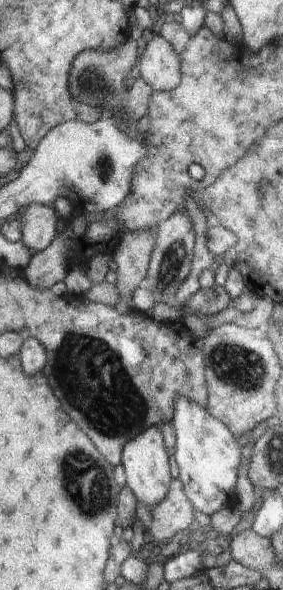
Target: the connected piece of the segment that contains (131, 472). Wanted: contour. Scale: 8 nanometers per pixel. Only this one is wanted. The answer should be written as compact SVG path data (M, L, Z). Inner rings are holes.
M148 427L142 433L133 435L133 438L122 449L120 462L124 466L126 483L137 501L148 505L150 508L158 505L166 497L173 479L170 476L168 457L162 432L158 427Z

